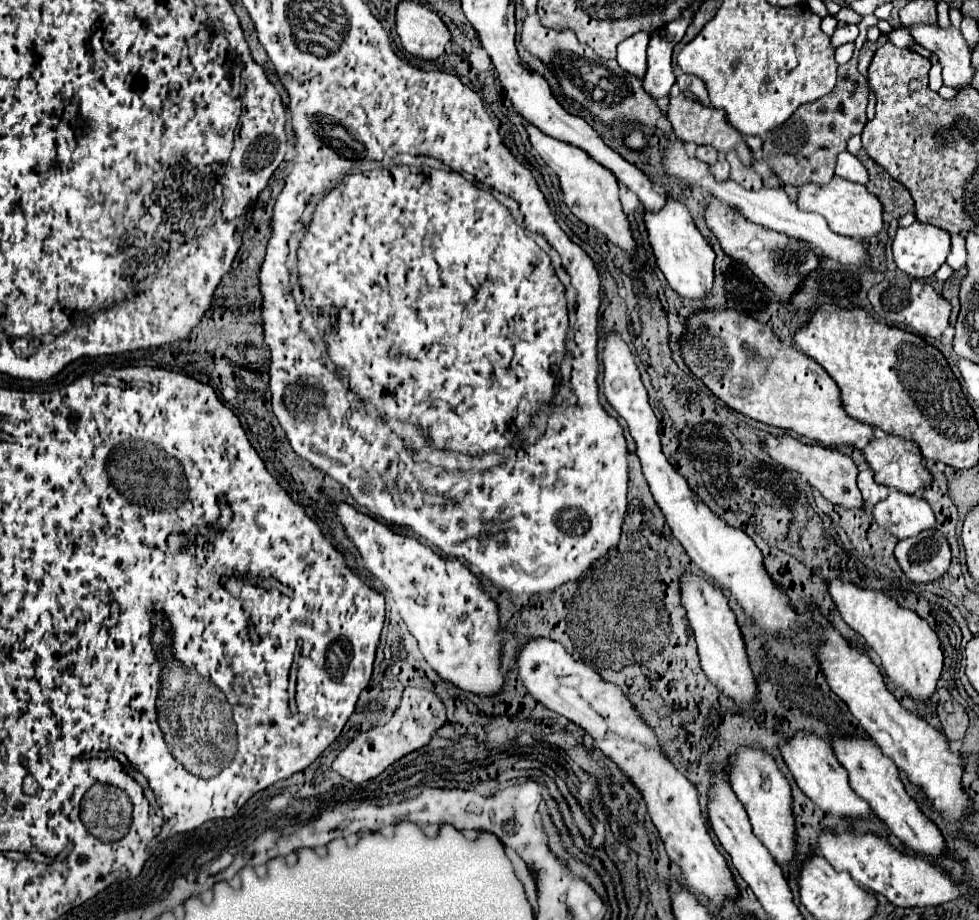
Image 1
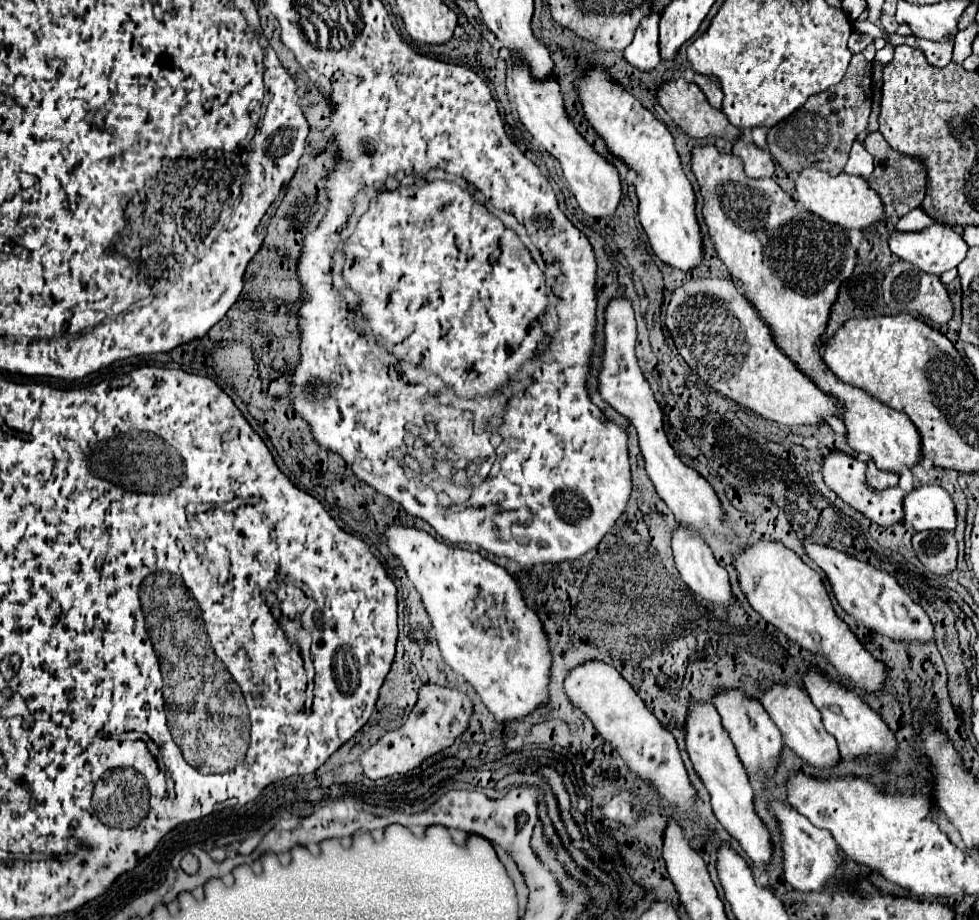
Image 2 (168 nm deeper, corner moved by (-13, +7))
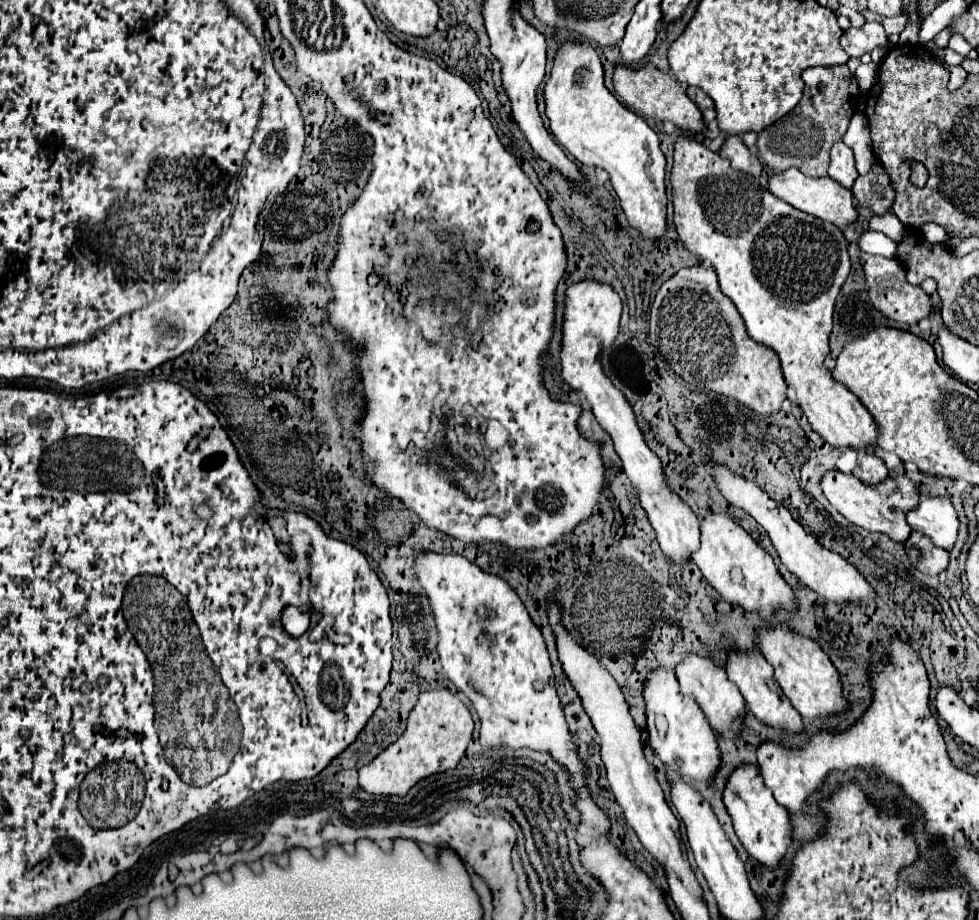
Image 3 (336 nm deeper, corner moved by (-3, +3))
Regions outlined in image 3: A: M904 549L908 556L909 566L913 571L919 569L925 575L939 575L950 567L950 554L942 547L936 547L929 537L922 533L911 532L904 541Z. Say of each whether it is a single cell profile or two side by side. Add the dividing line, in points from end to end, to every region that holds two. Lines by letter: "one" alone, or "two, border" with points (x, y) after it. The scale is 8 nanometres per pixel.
A: one

